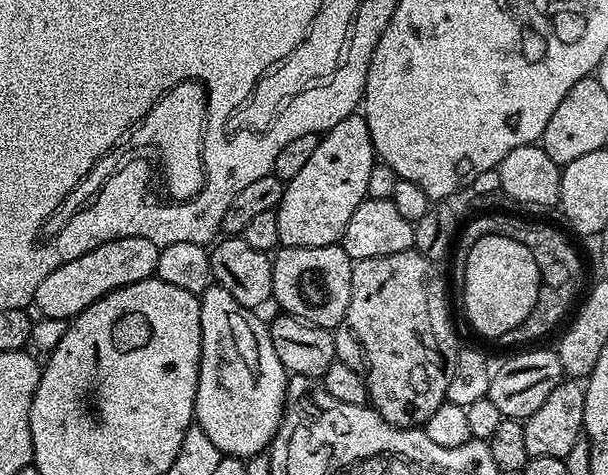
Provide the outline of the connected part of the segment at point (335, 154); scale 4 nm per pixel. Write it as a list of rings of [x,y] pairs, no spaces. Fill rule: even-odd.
[[[356,113],[345,117],[345,121],[337,121],[333,129],[324,131],[318,136],[315,148],[307,155],[307,160],[295,171],[295,176],[286,180],[283,196],[275,211],[279,241],[285,247],[320,247],[335,245],[343,238],[346,226],[357,207],[368,198],[370,171],[377,163],[375,146],[369,133],[369,125],[362,114]]]

